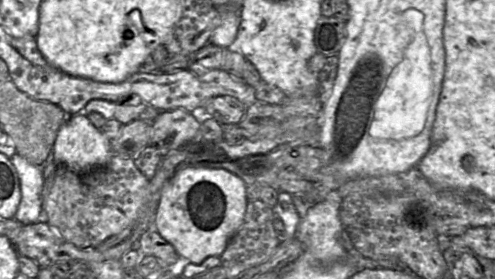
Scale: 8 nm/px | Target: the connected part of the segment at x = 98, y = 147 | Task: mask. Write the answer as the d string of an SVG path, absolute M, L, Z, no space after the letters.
M84 113L67 116L53 147L57 163L79 174L106 166L114 154L111 141Z

